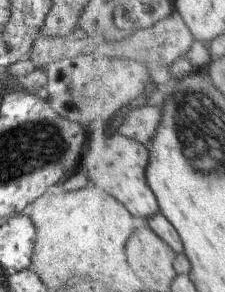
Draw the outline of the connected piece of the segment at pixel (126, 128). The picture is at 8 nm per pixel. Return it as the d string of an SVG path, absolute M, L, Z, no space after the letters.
M130 106L118 117L114 128L121 134L148 145L154 138L153 134L157 134L161 118L162 106Z

